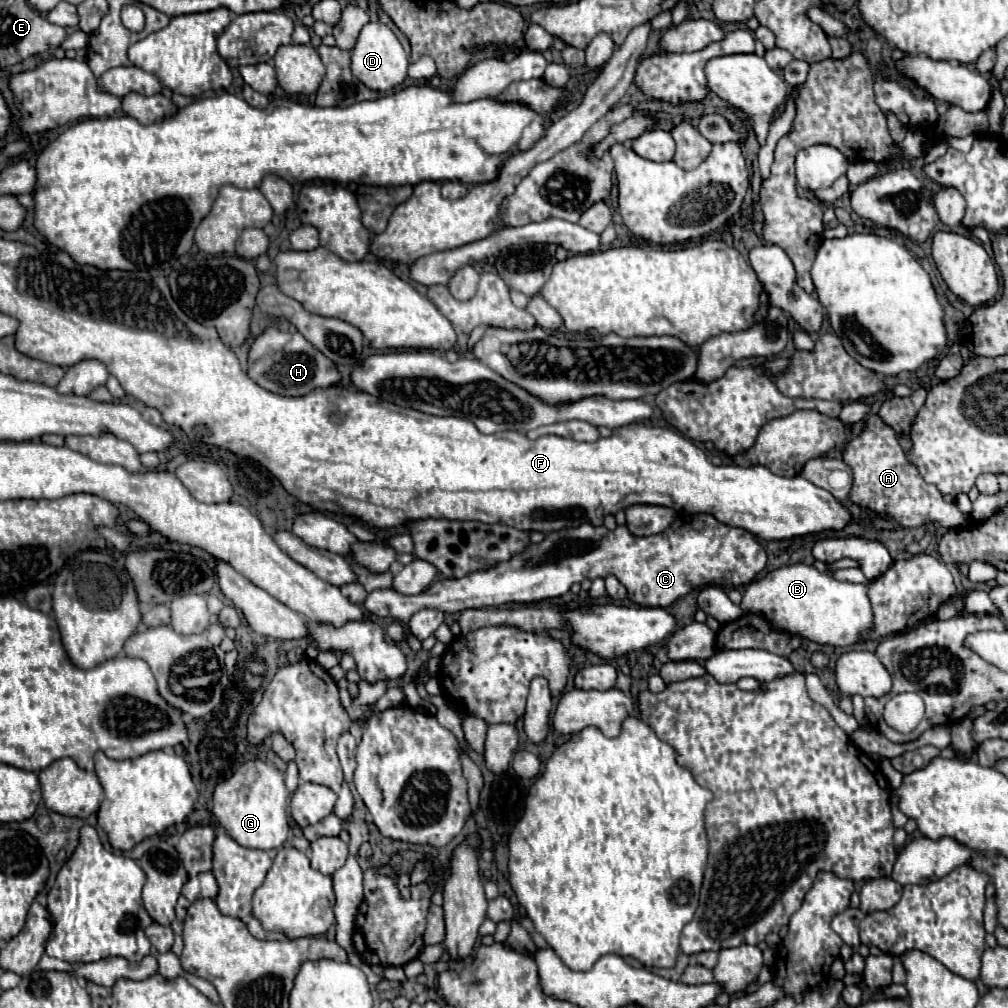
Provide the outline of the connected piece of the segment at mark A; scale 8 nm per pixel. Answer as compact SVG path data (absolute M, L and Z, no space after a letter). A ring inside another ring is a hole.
M870 415L858 437L854 437L846 451L844 463L854 471L854 487L850 491L850 501L872 511L882 511L892 515L902 527L920 527L924 523L940 523L942 527L960 527L970 515L962 513L954 503L946 503L938 487L932 487L916 471L916 465L908 463L906 453L898 445L894 431L882 423L878 415Z

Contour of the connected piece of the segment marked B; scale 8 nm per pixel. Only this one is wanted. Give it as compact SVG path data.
M796 563L788 567L780 567L770 571L764 579L752 581L742 597L742 611L752 611L758 615L764 615L774 627L786 629L790 633L802 635L806 639L812 639L822 645L834 645L834 647L848 647L854 643L864 641L864 635L872 631L872 605L868 599L868 583L846 583L834 579L830 573L816 571L812 565Z

